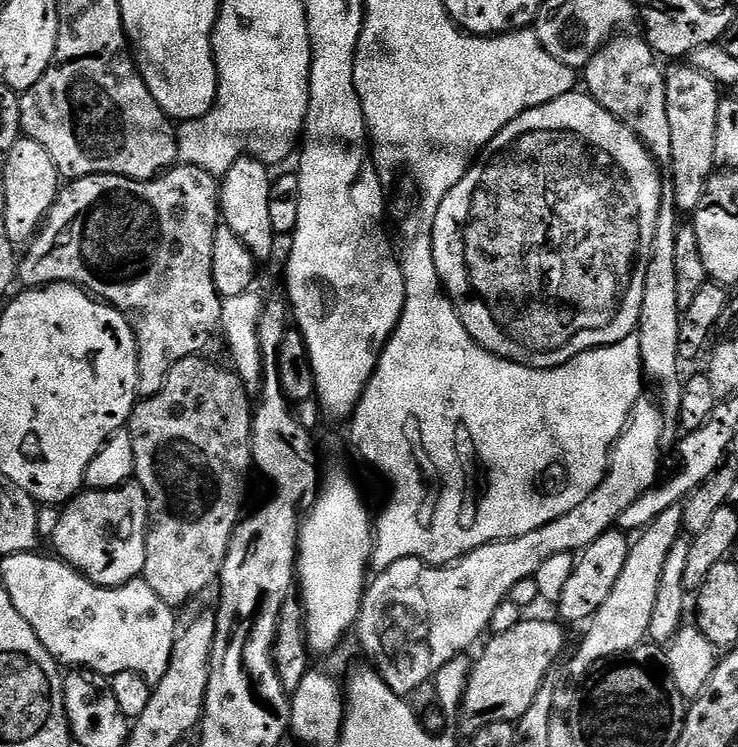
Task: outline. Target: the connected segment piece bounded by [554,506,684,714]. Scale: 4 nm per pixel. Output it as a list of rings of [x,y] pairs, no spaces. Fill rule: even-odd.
[[[683,507],[671,508],[658,514],[658,518],[654,518],[654,522],[650,522],[650,526],[631,541],[626,566],[622,566],[622,575],[618,582],[614,582],[614,590],[610,590],[606,602],[602,602],[591,620],[587,621],[583,629],[584,637],[581,638],[572,661],[565,666],[564,677],[559,677],[558,686],[554,690],[554,713],[571,713],[574,697],[593,668],[606,660],[635,653],[635,648],[648,640],[650,618],[654,614],[654,602],[658,598],[658,582],[662,582],[662,566],[666,566],[666,558],[670,550],[674,550],[674,542],[681,539],[683,523]]]

